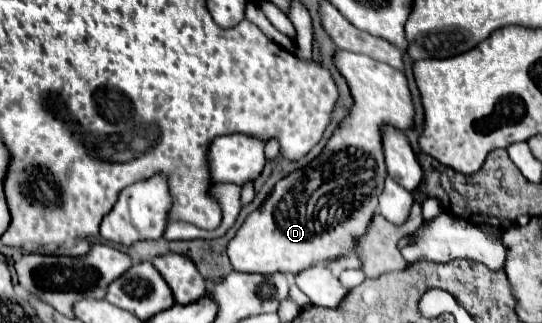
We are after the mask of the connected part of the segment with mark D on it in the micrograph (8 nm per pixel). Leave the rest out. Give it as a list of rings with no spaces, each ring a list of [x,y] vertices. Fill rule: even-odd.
[[[341,48],[333,54],[333,64],[349,84],[353,106],[349,108],[349,114],[343,118],[343,122],[331,134],[321,154],[305,168],[299,168],[281,178],[275,184],[273,194],[267,196],[267,202],[245,218],[243,226],[237,230],[235,238],[227,246],[227,256],[237,272],[297,274],[303,268],[309,268],[317,262],[339,258],[353,250],[355,236],[367,230],[371,216],[377,212],[377,198],[383,190],[383,180],[387,176],[379,126],[387,122],[395,124],[395,128],[399,130],[407,130],[413,124],[413,102],[407,88],[407,78],[401,70],[395,70],[383,62],[375,62],[365,54],[355,54]]]

